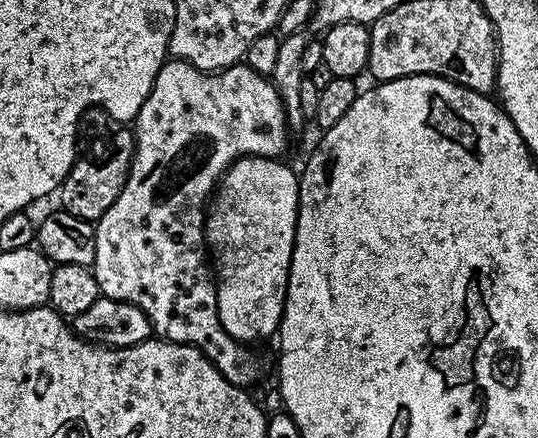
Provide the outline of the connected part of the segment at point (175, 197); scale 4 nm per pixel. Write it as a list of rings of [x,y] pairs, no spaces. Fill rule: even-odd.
[[[166,60],[159,68],[159,76],[155,76],[155,84],[151,84],[151,92],[147,100],[143,100],[143,108],[139,108],[135,119],[135,149],[133,151],[133,163],[127,176],[127,184],[123,184],[123,192],[119,192],[119,200],[103,212],[95,225],[97,235],[95,236],[95,260],[91,267],[95,280],[99,284],[102,295],[106,298],[114,298],[120,302],[130,302],[138,306],[140,310],[149,317],[149,323],[153,325],[153,334],[166,342],[183,342],[202,350],[212,362],[217,365],[217,370],[228,382],[242,388],[252,387],[252,382],[261,374],[261,366],[253,354],[248,354],[242,343],[234,340],[233,337],[223,328],[223,324],[217,315],[217,287],[214,275],[208,265],[201,266],[201,261],[206,261],[207,247],[205,245],[205,216],[207,203],[214,193],[215,187],[221,180],[221,175],[229,169],[232,162],[238,158],[275,158],[280,159],[285,145],[289,142],[291,131],[288,122],[285,121],[285,109],[281,103],[277,89],[273,87],[272,81],[266,75],[255,72],[250,66],[238,64],[229,66],[225,70],[200,70],[186,62]]]

